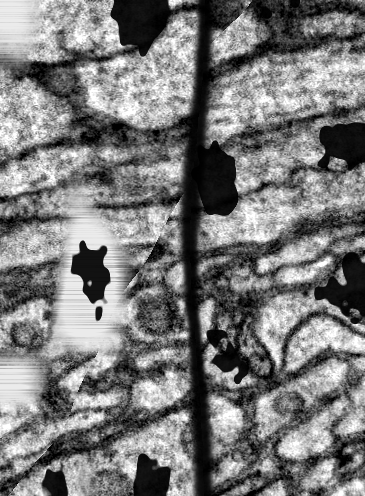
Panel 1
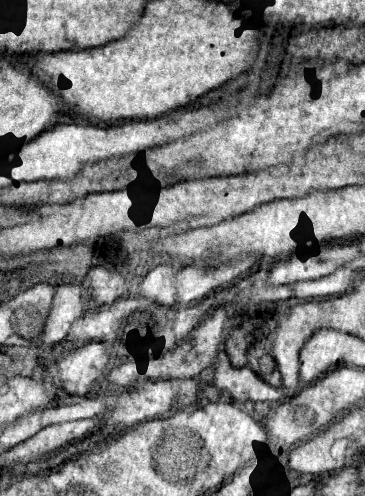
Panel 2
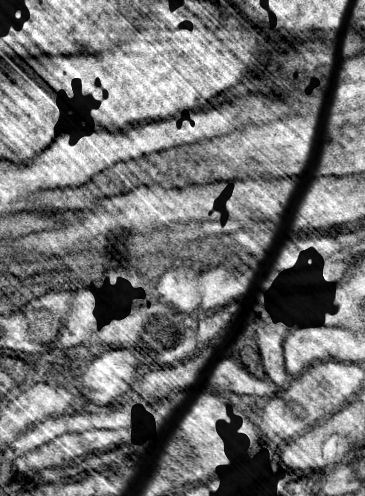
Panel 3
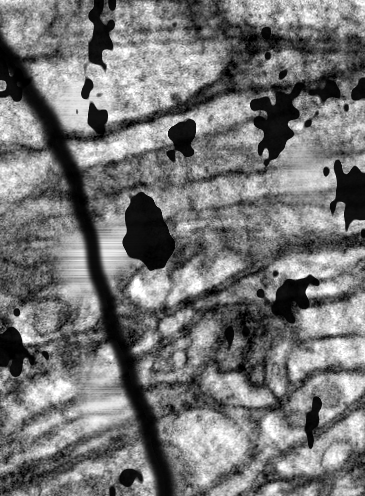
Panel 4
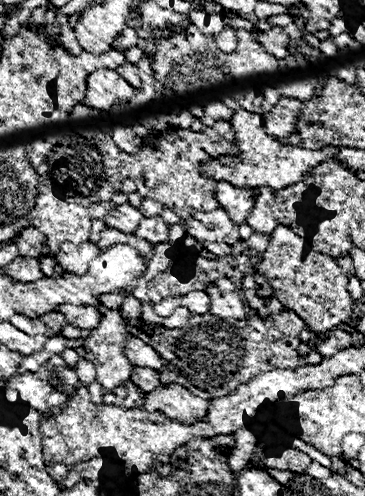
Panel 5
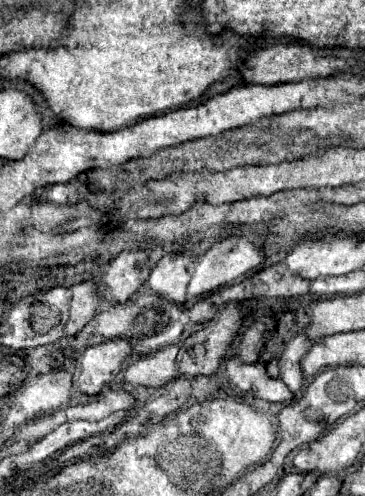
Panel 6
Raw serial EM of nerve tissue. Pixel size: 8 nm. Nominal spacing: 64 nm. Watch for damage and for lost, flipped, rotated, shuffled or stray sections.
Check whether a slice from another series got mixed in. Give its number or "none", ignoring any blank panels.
5

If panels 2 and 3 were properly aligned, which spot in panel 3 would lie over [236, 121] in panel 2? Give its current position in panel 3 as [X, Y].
[249, 126]

